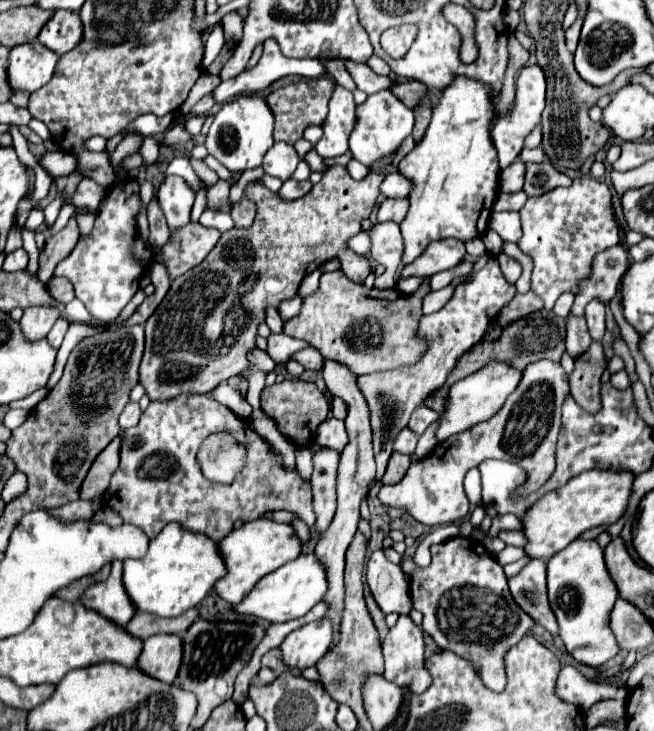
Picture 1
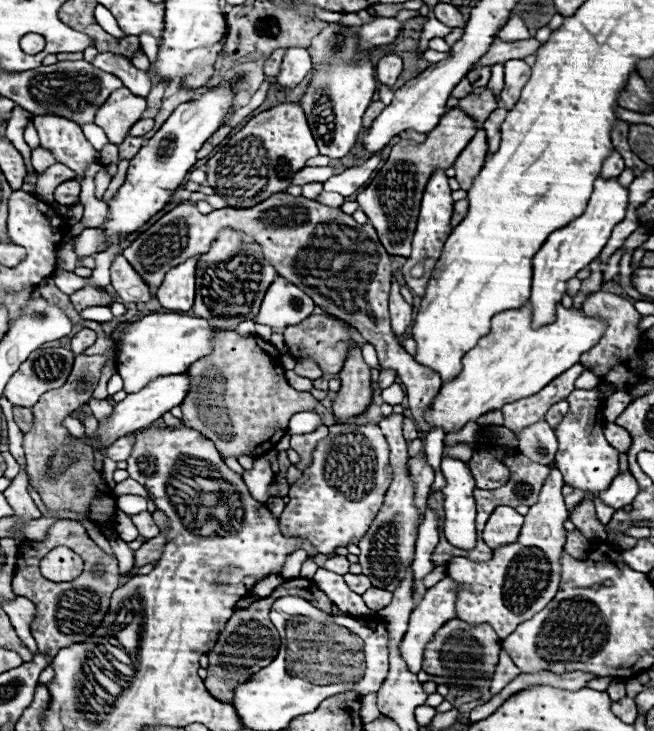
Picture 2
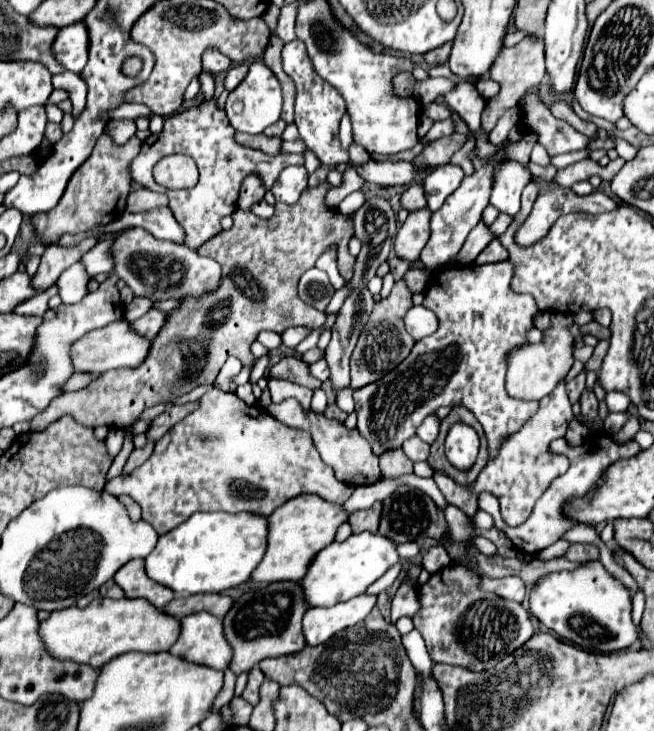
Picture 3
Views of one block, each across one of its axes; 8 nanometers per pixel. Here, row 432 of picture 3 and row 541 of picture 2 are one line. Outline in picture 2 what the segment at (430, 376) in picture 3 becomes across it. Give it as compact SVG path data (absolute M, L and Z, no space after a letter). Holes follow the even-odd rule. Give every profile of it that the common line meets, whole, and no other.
M390 414L378 424L390 446L390 466L394 470L394 480L386 492L386 502L382 510L370 524L364 540L360 540L358 544L362 572L372 580L374 588L384 588L388 592L394 592L398 588L406 572L404 568L412 562L416 544L416 520L418 520L418 508L414 506L414 486L406 472L408 450L406 450L406 440L402 436L402 420L404 420L402 414ZM499 506L494 510L494 514L490 515L484 527L484 542L490 548L498 548L500 544L510 544L512 540L516 540L516 536L520 534L524 516L518 514L514 508L509 506Z

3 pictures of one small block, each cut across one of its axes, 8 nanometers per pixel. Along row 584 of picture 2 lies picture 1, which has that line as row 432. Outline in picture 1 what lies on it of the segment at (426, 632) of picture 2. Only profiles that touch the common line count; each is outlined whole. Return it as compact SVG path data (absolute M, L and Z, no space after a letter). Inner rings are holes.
M492 362L484 366L480 372L474 372L472 376L466 376L464 380L452 384L446 396L444 404L444 414L438 418L438 430L436 430L436 440L444 442L452 434L464 432L472 428L474 424L480 424L488 418L492 418L504 404L504 400L512 394L512 388L516 388L516 382L520 382L520 370L512 368L510 364L504 362Z

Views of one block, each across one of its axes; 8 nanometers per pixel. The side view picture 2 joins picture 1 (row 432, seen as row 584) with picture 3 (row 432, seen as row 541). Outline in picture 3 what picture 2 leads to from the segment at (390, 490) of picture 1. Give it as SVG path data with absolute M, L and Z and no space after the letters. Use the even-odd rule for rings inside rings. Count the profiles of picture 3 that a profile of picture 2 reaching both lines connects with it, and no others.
M560 382L552 394L548 394L544 400L540 400L538 412L514 436L510 436L502 444L502 448L498 452L498 458L488 460L484 470L470 484L472 488L458 486L454 480L450 480L448 476L444 476L440 472L434 472L434 482L440 488L440 492L444 494L448 504L458 506L462 512L466 512L470 516L472 516L472 512L476 512L478 494L480 492L492 492L500 500L504 522L508 526L518 526L530 516L536 500L542 496L542 492L548 488L548 484L556 476L560 476L568 470L568 460L564 456L550 454L548 444L566 434L566 428L568 428L570 420L572 420L570 400L568 400L564 382Z

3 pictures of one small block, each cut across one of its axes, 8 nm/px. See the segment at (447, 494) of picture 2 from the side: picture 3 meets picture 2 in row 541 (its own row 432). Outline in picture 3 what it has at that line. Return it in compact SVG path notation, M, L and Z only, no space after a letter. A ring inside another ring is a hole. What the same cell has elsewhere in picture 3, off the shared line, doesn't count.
M456 422L448 430L448 436L446 436L446 442L444 442L444 454L456 470L468 472L472 468L472 464L476 462L478 446L480 444L478 444L476 430L470 428L468 424Z

